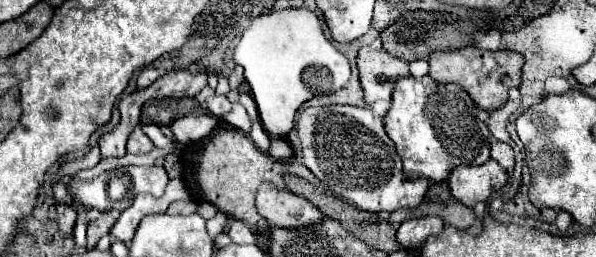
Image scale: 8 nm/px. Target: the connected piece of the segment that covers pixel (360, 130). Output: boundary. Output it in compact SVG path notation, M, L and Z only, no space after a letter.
M321 106L305 108L297 120L297 134L303 146L305 166L337 196L345 198L359 210L367 212L393 212L399 208L415 208L423 202L429 188L429 180L405 180L401 170L401 158L395 152L395 144L383 128L383 120L371 112L371 108L359 106Z

